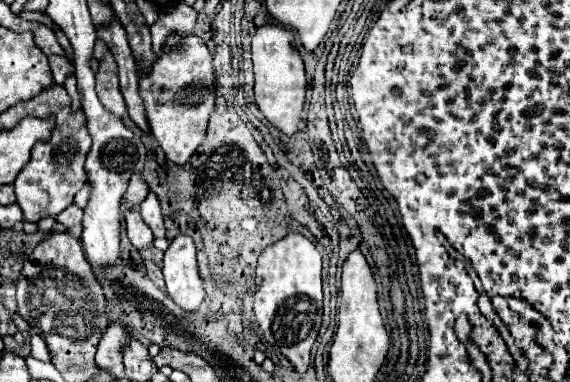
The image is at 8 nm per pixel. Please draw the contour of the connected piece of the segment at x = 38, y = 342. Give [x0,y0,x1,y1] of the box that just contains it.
[30,334,52,362]

